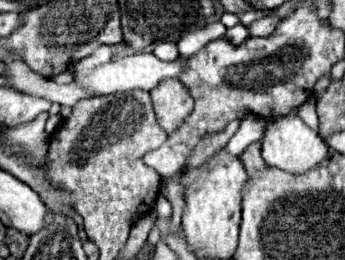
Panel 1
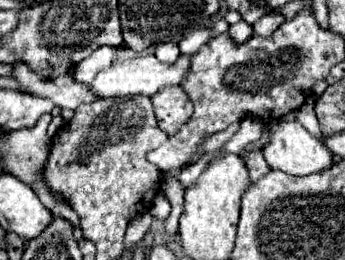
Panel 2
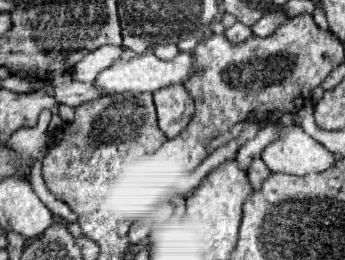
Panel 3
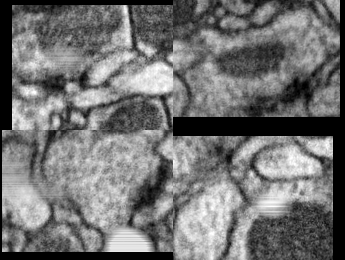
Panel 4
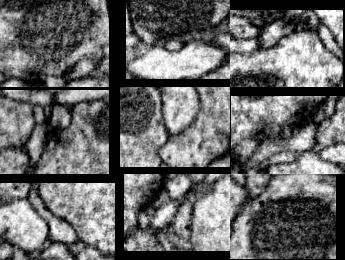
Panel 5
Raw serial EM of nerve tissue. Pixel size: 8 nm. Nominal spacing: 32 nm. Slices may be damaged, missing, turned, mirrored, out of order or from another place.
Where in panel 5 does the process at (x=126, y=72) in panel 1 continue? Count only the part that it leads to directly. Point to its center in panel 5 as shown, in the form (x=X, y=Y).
(x=197, y=58)

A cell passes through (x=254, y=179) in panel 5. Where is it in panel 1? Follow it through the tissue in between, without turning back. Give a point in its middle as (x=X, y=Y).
(x=252, y=159)

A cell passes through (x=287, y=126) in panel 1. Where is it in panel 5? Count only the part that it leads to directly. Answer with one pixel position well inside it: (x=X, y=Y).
(x=310, y=167)

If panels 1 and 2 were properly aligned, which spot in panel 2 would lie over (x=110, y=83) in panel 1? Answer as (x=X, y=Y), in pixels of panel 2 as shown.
(x=110, y=88)

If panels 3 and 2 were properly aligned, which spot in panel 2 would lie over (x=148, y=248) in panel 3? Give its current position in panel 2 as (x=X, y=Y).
(x=145, y=246)

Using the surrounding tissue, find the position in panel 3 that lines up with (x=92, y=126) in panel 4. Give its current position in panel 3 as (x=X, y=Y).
(x=82, y=121)

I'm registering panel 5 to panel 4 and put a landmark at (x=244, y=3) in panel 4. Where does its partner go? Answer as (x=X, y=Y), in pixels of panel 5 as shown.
(x=249, y=25)

